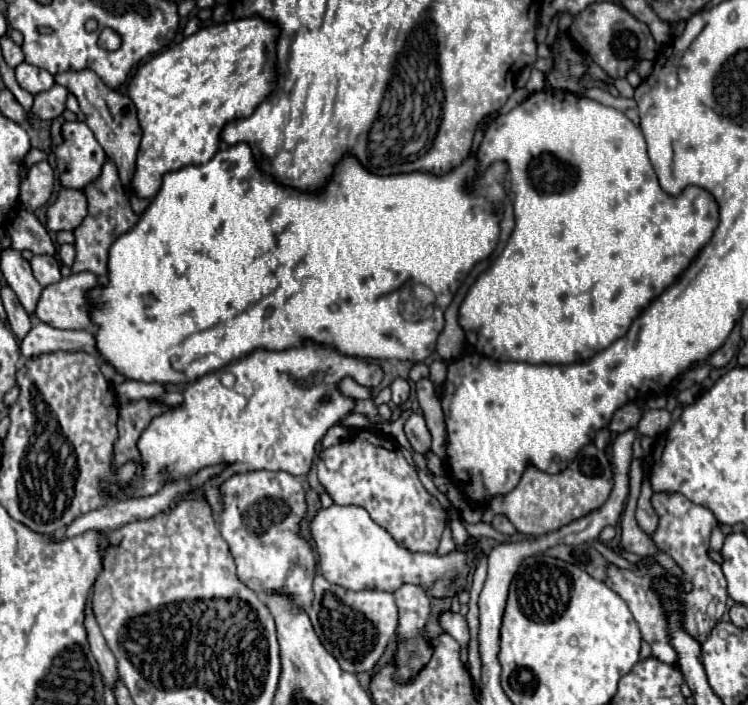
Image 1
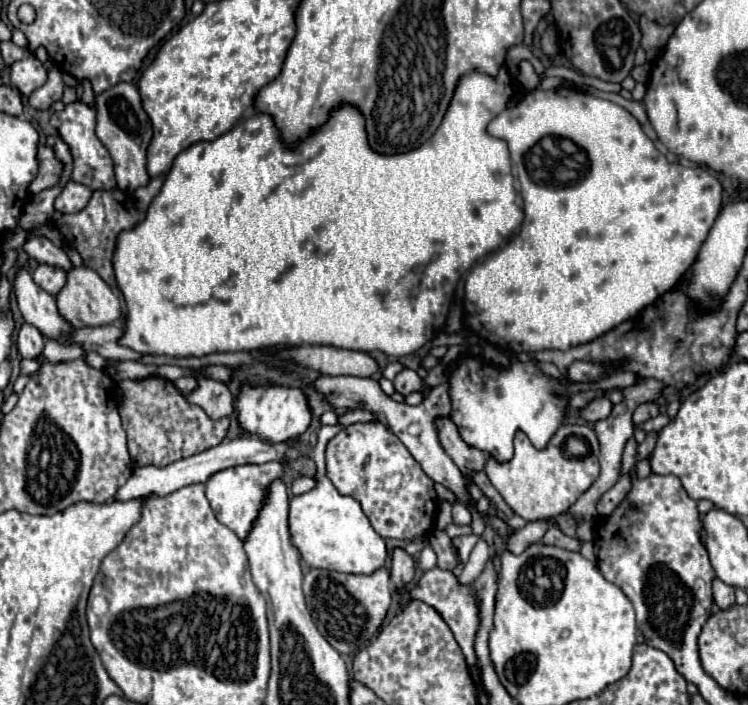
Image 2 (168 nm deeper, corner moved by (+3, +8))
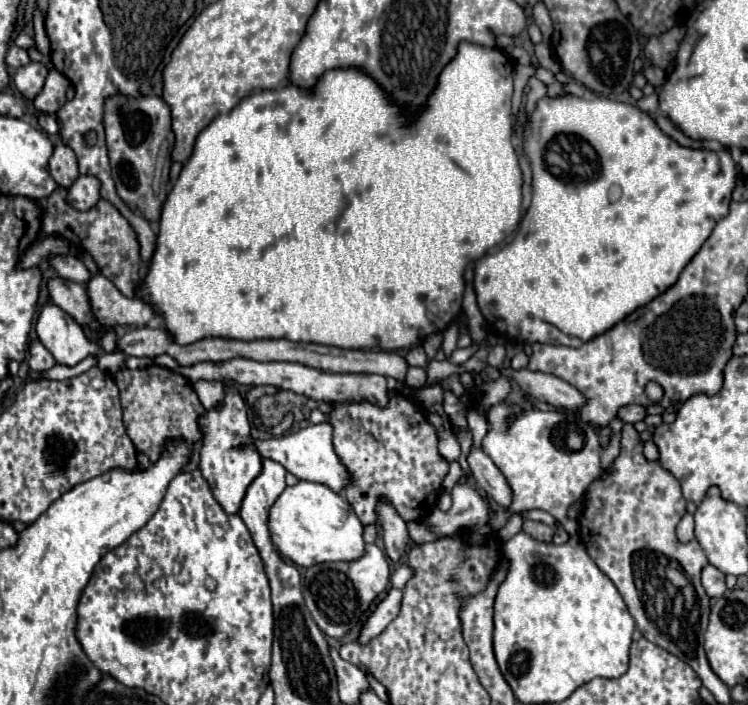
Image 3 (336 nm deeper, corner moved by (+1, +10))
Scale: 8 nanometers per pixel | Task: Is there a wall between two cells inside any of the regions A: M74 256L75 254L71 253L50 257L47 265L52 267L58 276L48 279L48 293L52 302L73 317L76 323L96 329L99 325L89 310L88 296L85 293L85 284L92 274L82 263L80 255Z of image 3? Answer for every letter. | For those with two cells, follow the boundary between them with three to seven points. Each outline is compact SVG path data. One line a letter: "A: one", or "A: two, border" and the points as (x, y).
A: two, border (58, 276), (71, 280), (84, 284)

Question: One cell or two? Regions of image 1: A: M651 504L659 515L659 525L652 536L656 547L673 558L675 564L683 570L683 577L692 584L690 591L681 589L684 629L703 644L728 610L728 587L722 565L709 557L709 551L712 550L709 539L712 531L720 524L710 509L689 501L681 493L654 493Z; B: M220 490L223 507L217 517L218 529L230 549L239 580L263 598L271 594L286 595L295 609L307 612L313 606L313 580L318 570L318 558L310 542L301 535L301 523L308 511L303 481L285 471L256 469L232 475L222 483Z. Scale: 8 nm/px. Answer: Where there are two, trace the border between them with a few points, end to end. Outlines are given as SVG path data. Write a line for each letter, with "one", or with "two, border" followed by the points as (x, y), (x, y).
A: one
B: one

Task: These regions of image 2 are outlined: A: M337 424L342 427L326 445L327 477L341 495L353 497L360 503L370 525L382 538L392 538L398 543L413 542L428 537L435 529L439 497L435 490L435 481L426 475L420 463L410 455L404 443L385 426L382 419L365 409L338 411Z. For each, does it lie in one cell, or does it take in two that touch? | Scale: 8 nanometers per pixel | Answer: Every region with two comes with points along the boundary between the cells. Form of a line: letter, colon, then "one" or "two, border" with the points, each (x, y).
A: two, border (377, 419), (354, 422), (342, 428)

